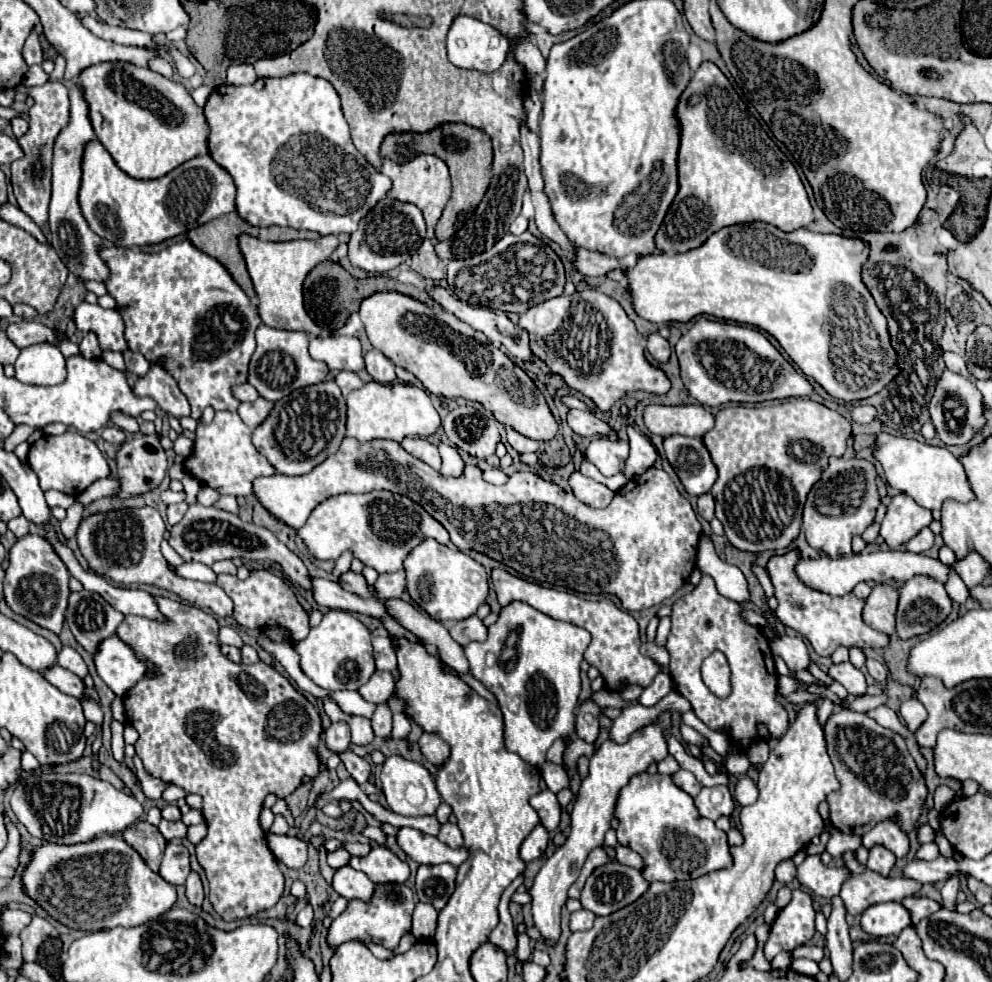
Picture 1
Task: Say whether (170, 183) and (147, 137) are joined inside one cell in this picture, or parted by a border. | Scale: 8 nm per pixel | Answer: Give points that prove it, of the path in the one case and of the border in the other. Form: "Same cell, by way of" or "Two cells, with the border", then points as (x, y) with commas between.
Two cells, with the border (118, 166), (123, 172), (126, 172), (133, 178), (152, 180), (165, 176), (165, 174), (174, 170), (183, 162), (191, 160), (191, 158), (201, 156)

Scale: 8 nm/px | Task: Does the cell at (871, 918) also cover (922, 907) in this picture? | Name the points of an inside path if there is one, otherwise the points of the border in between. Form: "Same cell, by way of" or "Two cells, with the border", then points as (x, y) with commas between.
Two cells, with the border (901, 902), (901, 904), (903, 904), (903, 906), (905, 906), (905, 908), (909, 910), (914, 925)

